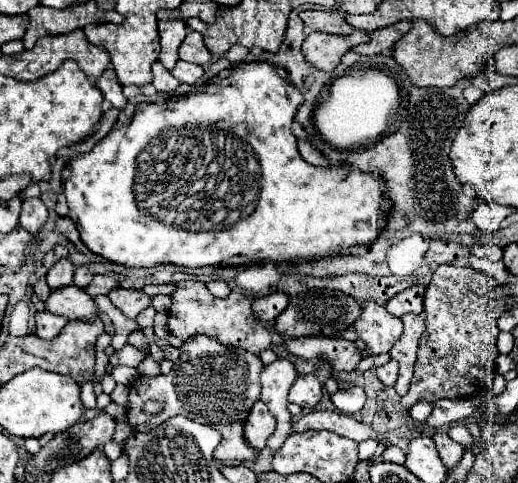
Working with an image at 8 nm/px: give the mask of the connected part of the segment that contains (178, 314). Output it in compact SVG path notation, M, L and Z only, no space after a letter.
M201 281L177 283L177 289L171 295L171 307L169 307L169 331L171 335L177 335L181 341L189 341L195 335L209 335L221 341L223 345L241 347L255 355L271 347L271 333L263 327L259 319L255 319L251 311L251 301L243 293L231 291L225 299L219 299L211 295L205 283Z

